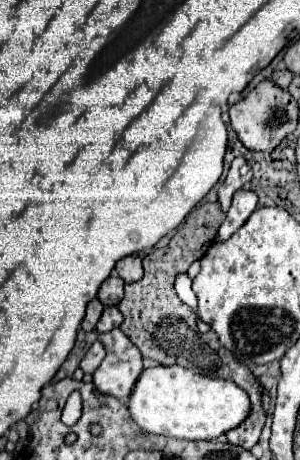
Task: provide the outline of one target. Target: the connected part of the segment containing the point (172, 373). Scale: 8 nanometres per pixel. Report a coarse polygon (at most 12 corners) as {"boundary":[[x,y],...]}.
{"boundary":[[143,369],[127,409],[145,433],[217,439],[249,415],[233,381]]}

